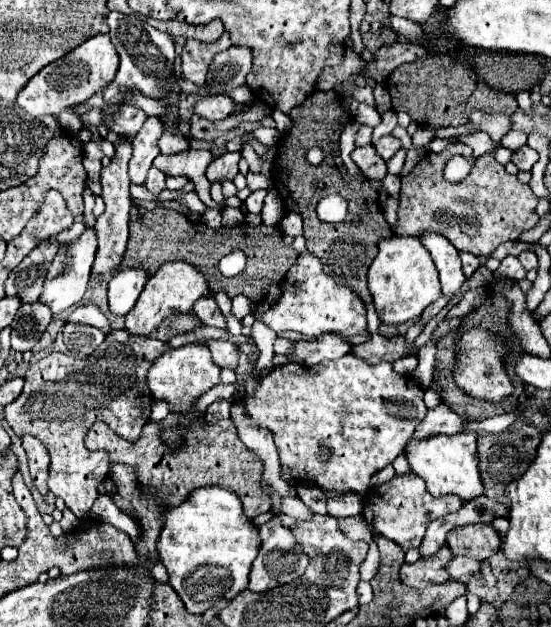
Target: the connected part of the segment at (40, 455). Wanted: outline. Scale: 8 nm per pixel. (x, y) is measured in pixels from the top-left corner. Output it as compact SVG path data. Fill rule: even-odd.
M24 436L24 438L22 438L22 446L24 446L26 454L28 454L30 474L32 474L32 478L34 478L36 488L40 490L42 496L46 496L48 502L54 502L54 496L50 494L50 490L48 490L48 486L46 486L46 480L48 480L48 462L50 462L46 448L44 448L42 442L40 442L38 438L34 438L34 436Z

